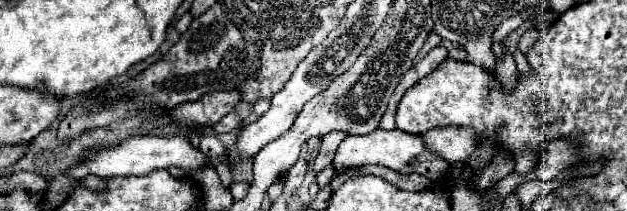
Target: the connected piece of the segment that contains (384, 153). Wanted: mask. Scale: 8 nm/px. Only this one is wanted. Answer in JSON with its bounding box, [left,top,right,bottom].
[334,128,448,182]

